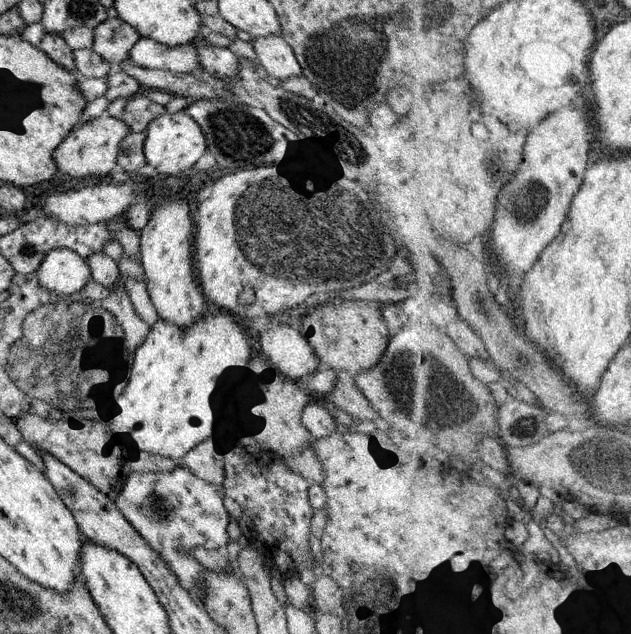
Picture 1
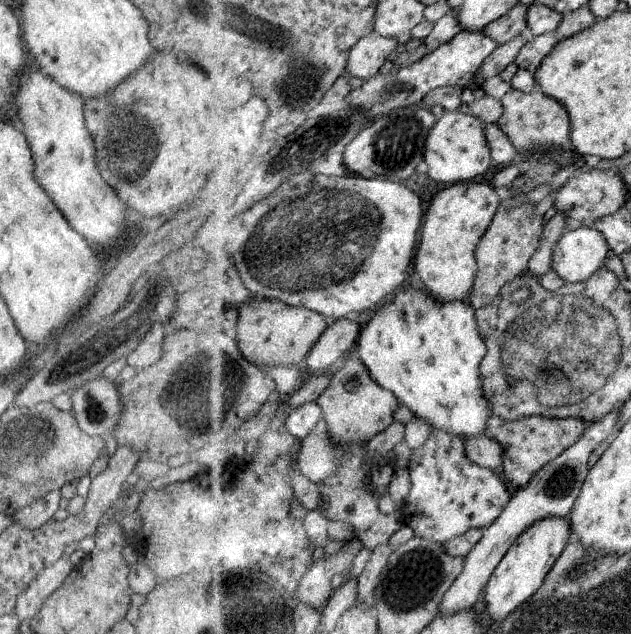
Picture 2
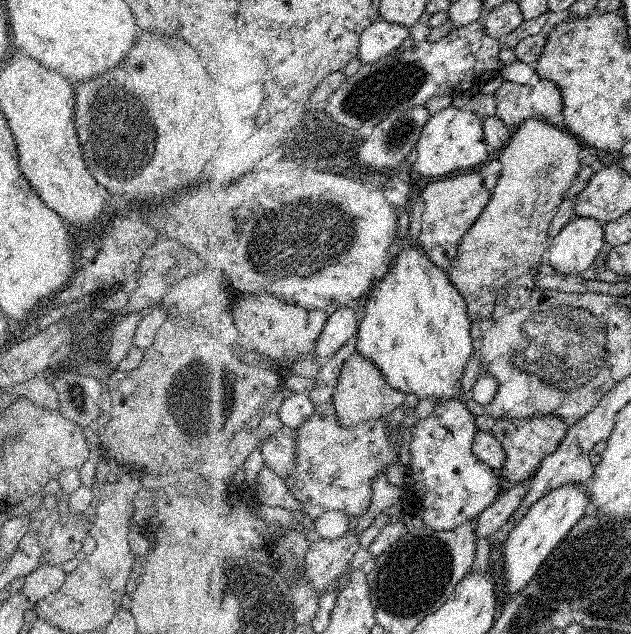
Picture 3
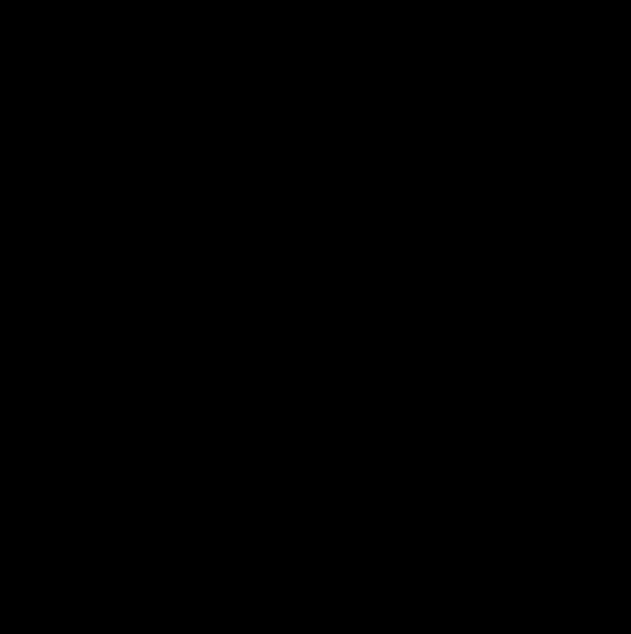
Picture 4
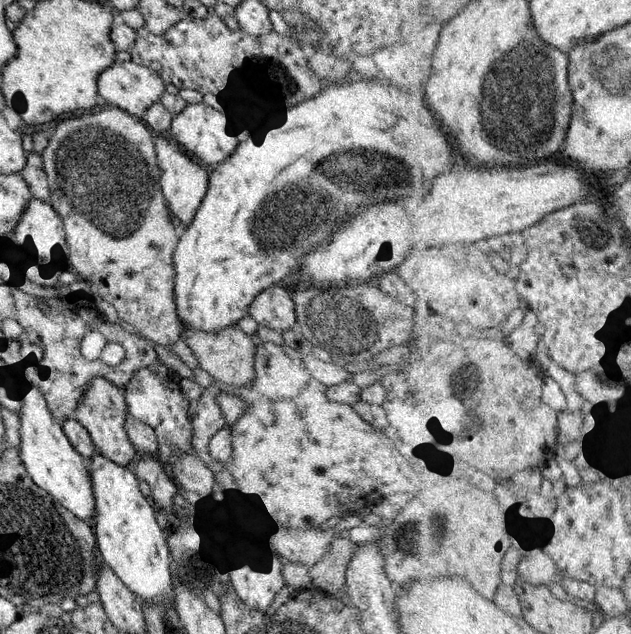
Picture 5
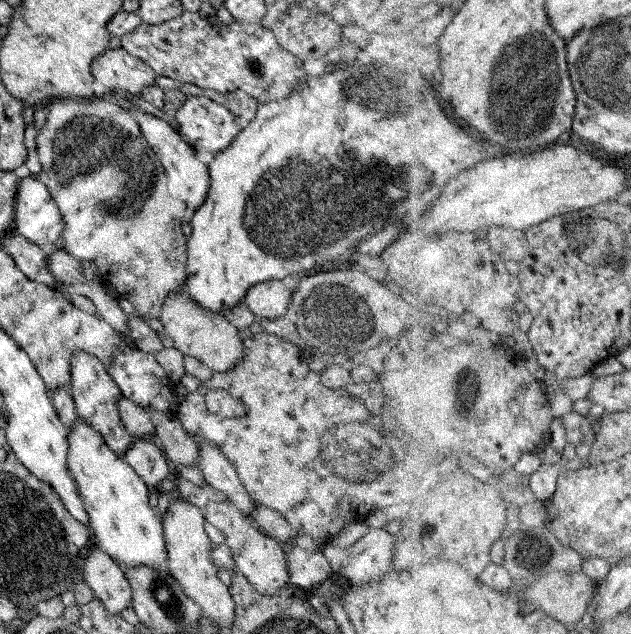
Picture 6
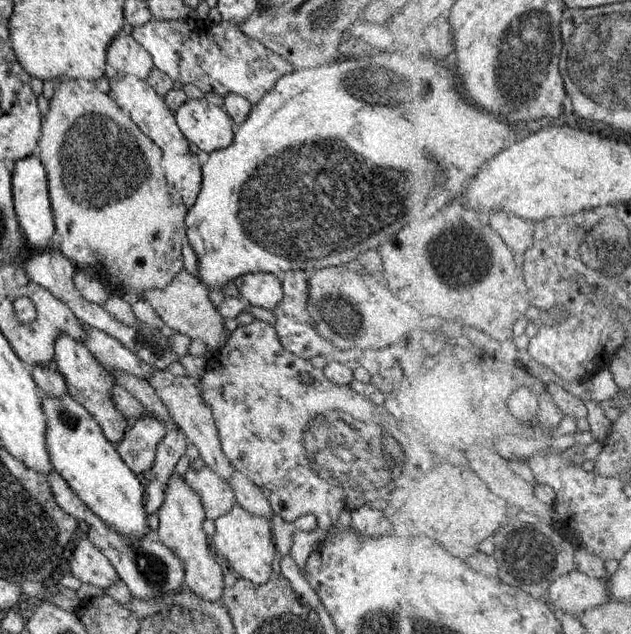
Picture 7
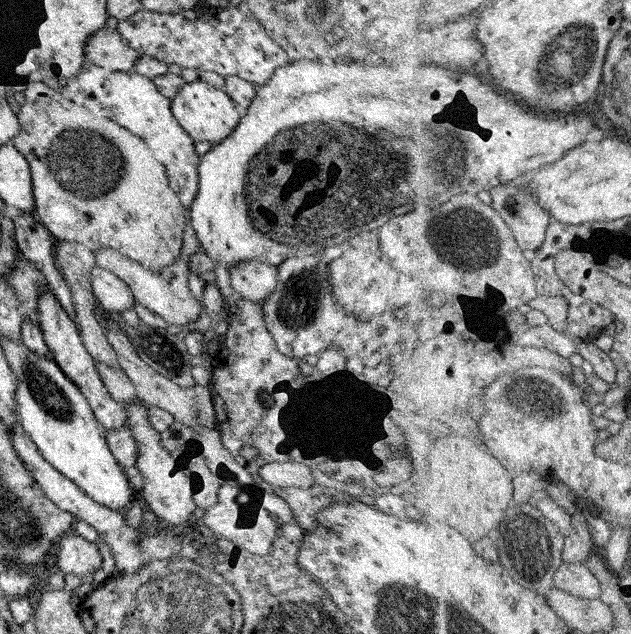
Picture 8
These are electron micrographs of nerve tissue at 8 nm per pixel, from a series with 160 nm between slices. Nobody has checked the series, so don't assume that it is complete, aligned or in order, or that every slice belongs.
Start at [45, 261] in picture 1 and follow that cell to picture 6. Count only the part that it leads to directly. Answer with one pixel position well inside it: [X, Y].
[36, 217]

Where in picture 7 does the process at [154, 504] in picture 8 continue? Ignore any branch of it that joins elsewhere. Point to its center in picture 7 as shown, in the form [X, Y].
[181, 517]

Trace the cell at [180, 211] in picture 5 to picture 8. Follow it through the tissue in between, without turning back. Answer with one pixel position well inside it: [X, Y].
[128, 98]

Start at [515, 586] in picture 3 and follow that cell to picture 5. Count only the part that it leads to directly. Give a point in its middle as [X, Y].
[51, 463]

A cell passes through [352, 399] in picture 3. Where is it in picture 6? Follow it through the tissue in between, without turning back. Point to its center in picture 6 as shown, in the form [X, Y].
[208, 336]

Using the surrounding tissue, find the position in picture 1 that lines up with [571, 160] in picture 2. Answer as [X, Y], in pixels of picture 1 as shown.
[68, 173]

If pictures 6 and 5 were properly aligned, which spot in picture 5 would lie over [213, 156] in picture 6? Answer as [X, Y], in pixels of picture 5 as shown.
[212, 159]

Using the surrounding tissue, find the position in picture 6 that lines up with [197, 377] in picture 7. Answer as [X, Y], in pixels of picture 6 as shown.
[195, 383]

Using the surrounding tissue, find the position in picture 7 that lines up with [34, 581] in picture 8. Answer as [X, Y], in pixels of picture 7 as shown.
[32, 576]

